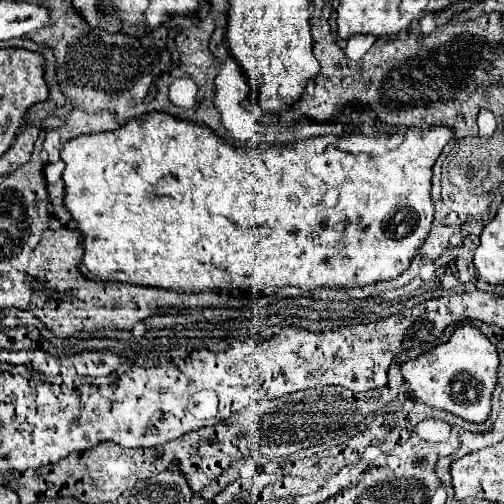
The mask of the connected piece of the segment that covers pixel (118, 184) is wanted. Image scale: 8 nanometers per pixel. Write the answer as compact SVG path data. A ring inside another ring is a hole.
M146 113L144 117L136 117L134 121L128 121L124 127L120 127L118 131L108 131L108 133L92 133L92 135L80 135L70 139L64 149L60 151L60 159L66 163L64 169L64 183L66 183L66 193L64 195L64 205L70 211L72 219L78 223L76 229L82 233L82 245L84 245L84 255L82 255L82 263L79 265L80 272L88 279L94 281L114 281L114 283L130 283L130 285L142 285L142 287L160 287L160 289L172 289L172 291L182 291L182 293L204 293L204 291L230 291L235 297L240 297L243 293L249 293L254 297L254 291L262 291L268 287L302 287L302 289L318 289L318 287L332 287L332 289L352 289L352 287L364 287L364 285L374 285L378 281L390 281L396 279L398 275L402 275L410 261L414 259L416 251L420 249L420 245L424 243L424 239L430 233L432 227L432 219L434 219L434 205L430 199L430 189L432 189L432 167L436 163L436 159L440 157L444 145L452 139L452 129L448 127L432 127L432 129L414 129L414 131L404 131L404 133L392 133L388 137L370 137L364 135L362 131L352 131L346 137L312 137L306 141L296 141L290 145L258 145L256 149L244 149L244 147L232 147L228 145L224 139L220 139L218 135L214 135L208 127L204 125L194 125L190 121L180 121L172 115L166 113Z

